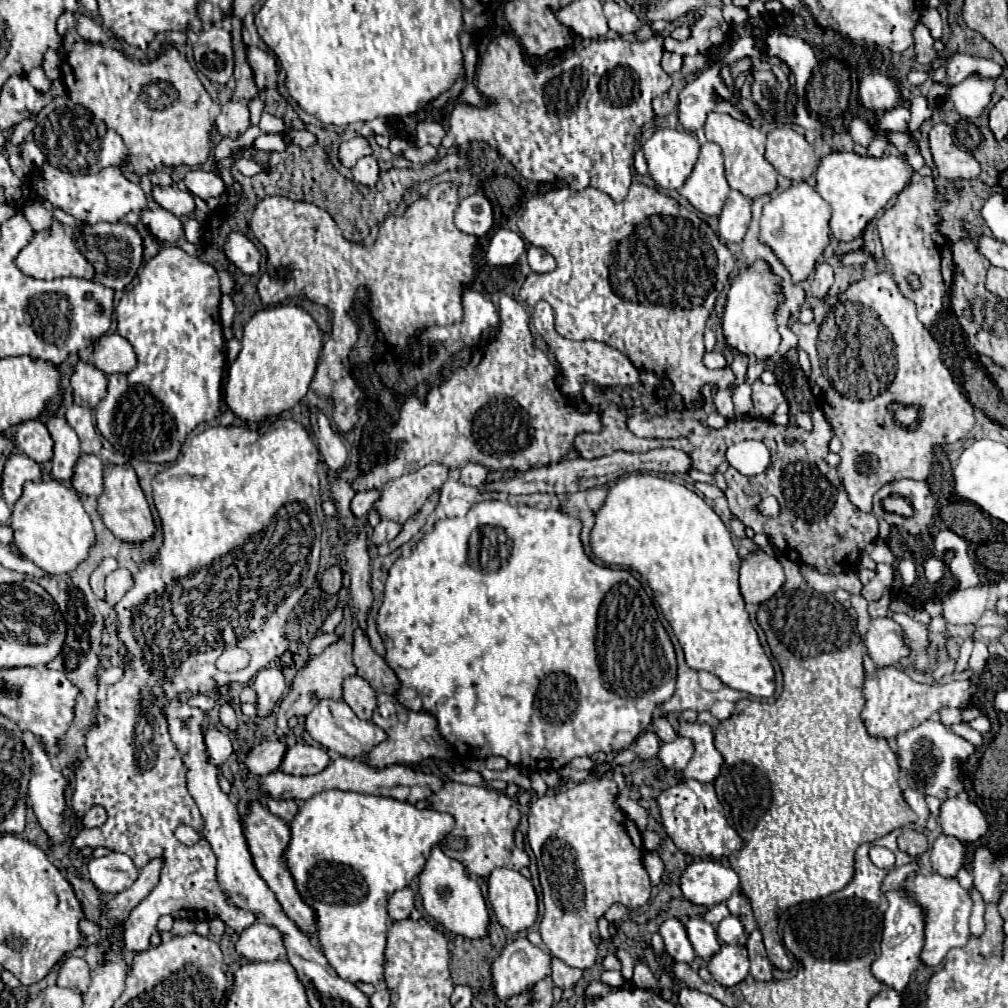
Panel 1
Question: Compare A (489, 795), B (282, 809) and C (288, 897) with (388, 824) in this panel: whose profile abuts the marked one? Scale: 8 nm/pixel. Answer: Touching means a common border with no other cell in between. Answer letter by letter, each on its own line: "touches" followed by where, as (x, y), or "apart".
A: touches (449, 814)
B: touches (294, 816)
C: touches (296, 886)

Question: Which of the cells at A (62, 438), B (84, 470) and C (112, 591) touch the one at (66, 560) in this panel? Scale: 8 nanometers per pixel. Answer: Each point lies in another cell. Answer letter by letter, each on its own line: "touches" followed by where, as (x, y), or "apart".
A: touches (62, 482)
B: touches (76, 490)
C: apart

